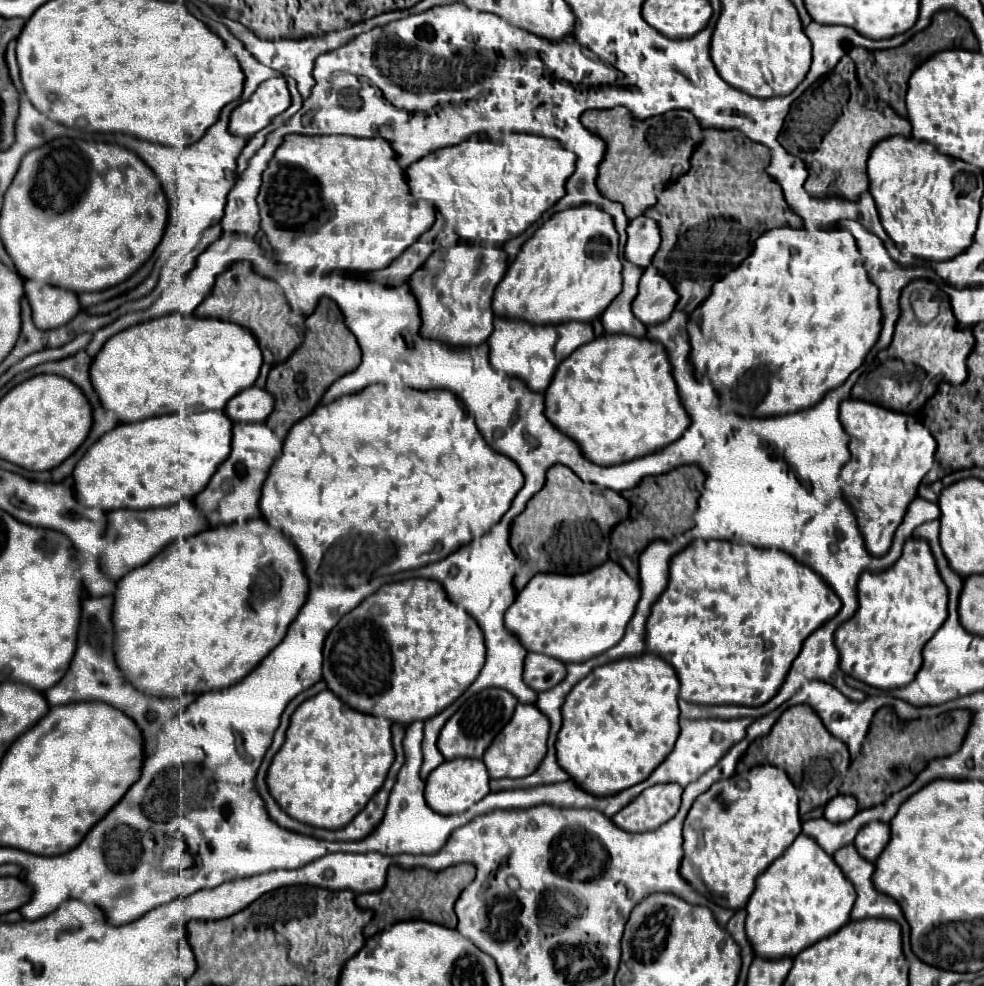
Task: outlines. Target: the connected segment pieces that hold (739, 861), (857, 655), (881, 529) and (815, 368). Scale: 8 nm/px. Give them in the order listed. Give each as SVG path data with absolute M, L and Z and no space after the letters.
M756 765L746 773L722 779L702 793L684 821L682 877L710 891L718 905L742 909L754 891L756 877L778 859L802 831L798 787L774 765Z
M910 537L902 557L880 573L864 571L858 581L858 611L836 631L842 669L876 689L908 685L922 667L922 649L948 617L948 589L924 539Z
M858 399L842 401L840 421L850 435L850 453L854 457L840 473L842 491L856 513L866 549L880 557L888 553L908 505L918 495L920 481L932 467L936 439L916 417Z
M778 227L766 231L742 265L718 281L710 297L690 315L690 361L696 377L714 383L724 409L752 413L752 417L786 415L816 405L828 391L842 385L864 363L880 331L878 287L868 277L856 239L836 227L826 231Z

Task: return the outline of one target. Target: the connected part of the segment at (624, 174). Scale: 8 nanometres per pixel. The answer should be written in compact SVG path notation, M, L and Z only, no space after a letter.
M626 107L594 109L582 115L582 123L608 143L606 157L600 163L598 189L604 197L620 201L628 219L644 215L644 211L656 203L656 187L670 181L672 167L690 163L692 151L704 139L704 129L686 109L674 109L644 121L634 119Z

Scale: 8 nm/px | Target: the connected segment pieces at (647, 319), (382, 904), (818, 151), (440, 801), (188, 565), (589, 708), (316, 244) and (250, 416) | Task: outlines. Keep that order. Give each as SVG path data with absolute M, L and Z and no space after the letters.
M648 265L640 279L638 295L632 303L634 315L646 327L650 327L666 321L672 315L676 301L678 293L670 285L670 281L654 265Z
M462 863L454 865L442 871L430 871L424 867L414 867L414 869L402 869L398 865L392 865L388 869L388 881L380 891L374 893L362 893L356 903L364 909L372 909L376 913L376 927L368 927L366 935L374 935L376 931L392 925L394 921L402 919L424 919L430 923L438 923L444 927L456 927L458 917L454 913L454 903L458 901L460 893L474 881L476 877L476 867L472 863Z
M844 55L830 73L814 81L804 95L792 103L778 141L788 153L806 163L810 173L806 191L812 197L844 197L856 201L864 191L868 191L866 159L870 149L886 137L910 137L910 133L910 121L890 107L884 111L868 107L864 91L856 79L854 61Z
M452 759L444 761L440 767L436 767L428 781L426 781L426 801L428 805L442 813L442 815L454 815L454 813L464 813L470 809L476 801L486 797L490 793L488 789L488 769L482 759Z
M262 517L248 519L248 521L236 521L232 525L218 525L214 529L206 529L202 533L196 533L192 537L182 537L168 547L164 547L152 561L142 565L140 569L130 571L126 577L118 581L118 589L114 593L114 631L116 631L116 657L120 669L130 677L130 683L138 685L138 689L162 697L178 697L184 693L204 693L204 691L216 691L230 687L238 683L244 675L248 675L286 635L288 625L296 619L298 611L306 603L308 595L308 575L302 569L302 557L298 549L292 545L290 537L276 529L272 523L268 523Z
M642 653L636 657L624 657L602 667L596 667L588 677L584 677L566 697L562 707L562 729L558 733L558 763L562 769L572 773L570 777L578 781L586 791L606 797L620 793L644 779L666 759L680 735L680 709L678 709L680 679L672 665L654 653Z
M286 135L262 175L258 205L262 217L260 227L276 253L276 261L302 265L302 269L320 273L330 273L336 269L358 273L384 269L412 243L416 243L436 219L436 207L430 205L430 201L416 199L410 193L404 169L396 163L394 149L380 137L360 139L350 135Z
M248 387L236 397L232 397L226 405L226 415L238 421L266 421L266 417L274 409L274 397L260 387Z

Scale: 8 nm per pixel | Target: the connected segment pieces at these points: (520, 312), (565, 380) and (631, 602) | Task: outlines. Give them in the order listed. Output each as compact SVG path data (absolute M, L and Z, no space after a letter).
M580 205L552 215L534 237L530 237L514 263L508 267L504 279L498 283L492 309L500 317L524 317L538 325L558 325L566 321L590 323L600 319L604 309L622 291L622 263L618 249L618 231L612 217L598 205Z
M602 333L562 361L554 381L546 389L546 417L568 437L578 441L584 455L598 465L618 465L656 453L680 439L690 427L690 415L680 401L664 345L648 337L638 339L618 333Z
M606 561L586 573L564 575L564 573L538 573L530 579L530 583L518 593L516 601L506 611L506 627L516 633L522 645L528 651L544 653L562 663L582 663L588 661L606 649L614 647L626 631L628 621L636 611L636 603L640 599L640 585L634 581L618 563Z

